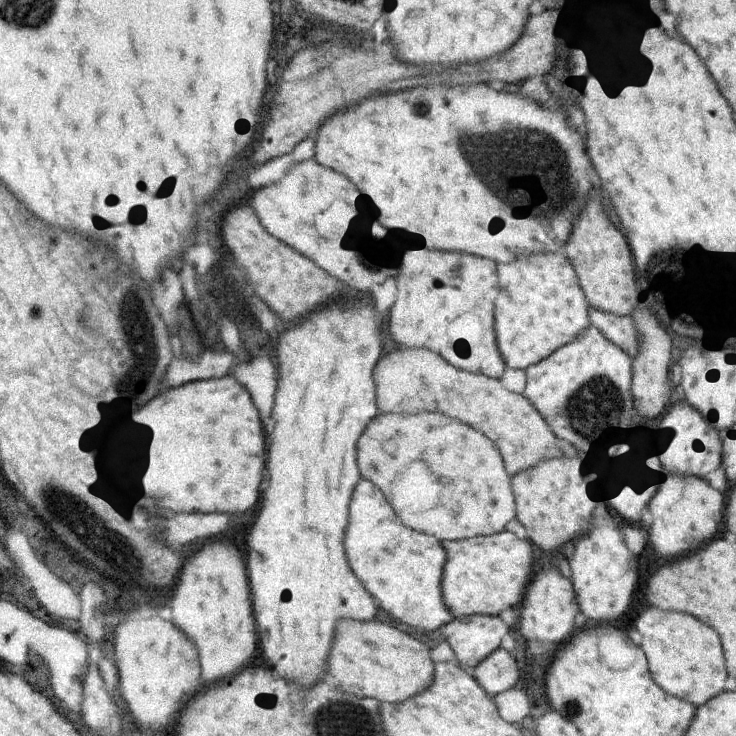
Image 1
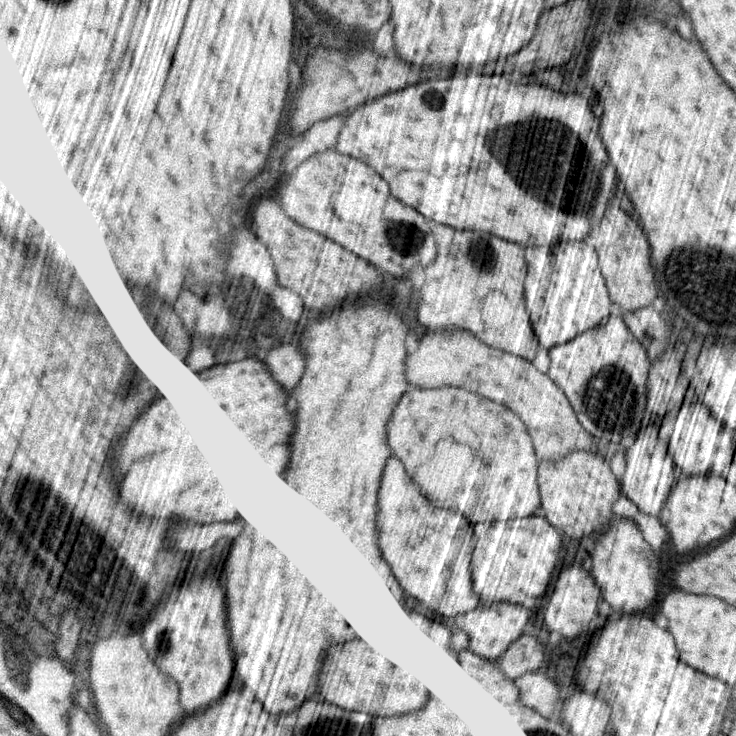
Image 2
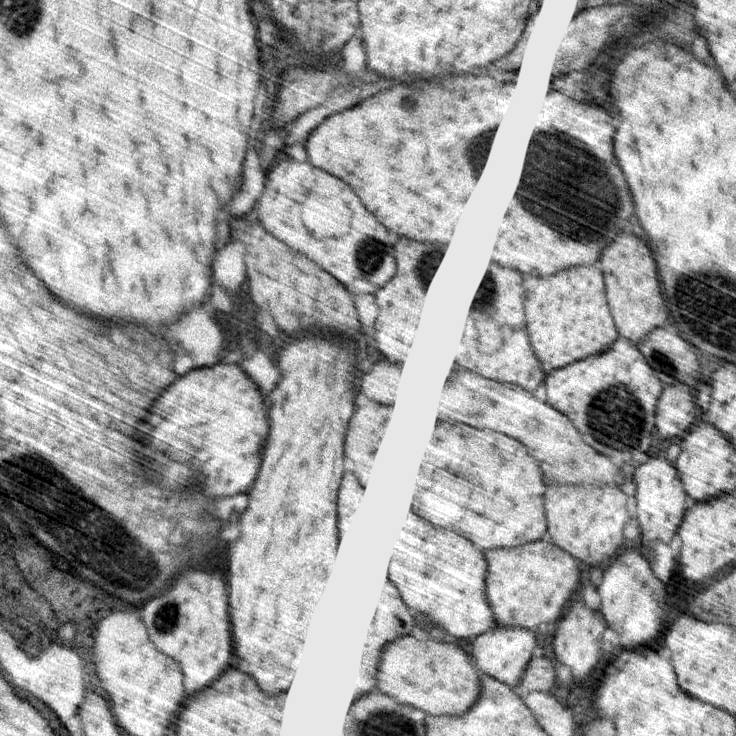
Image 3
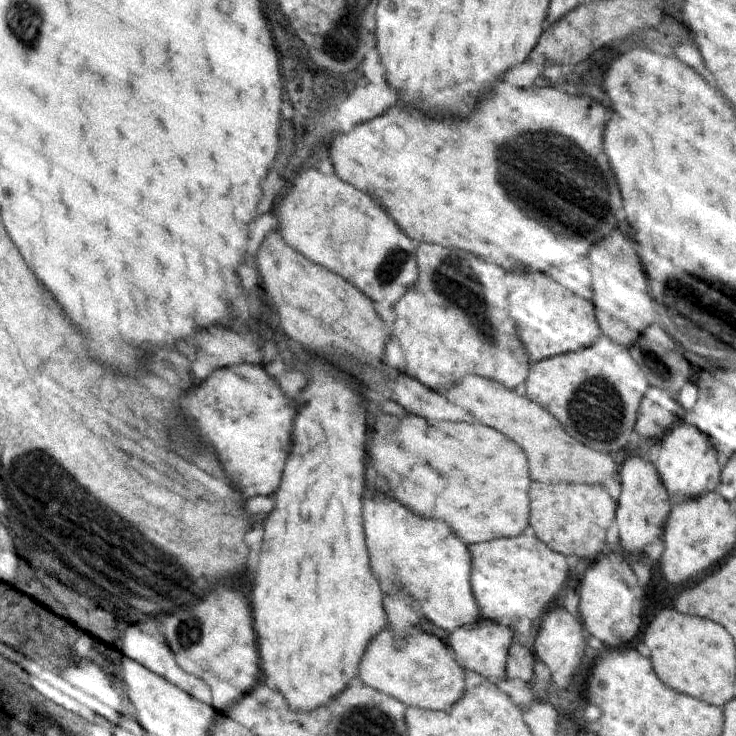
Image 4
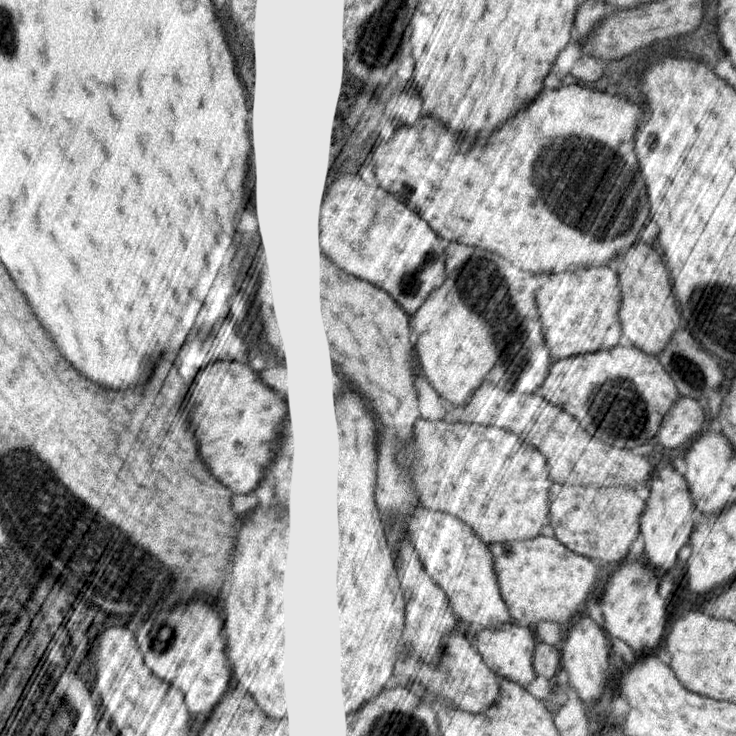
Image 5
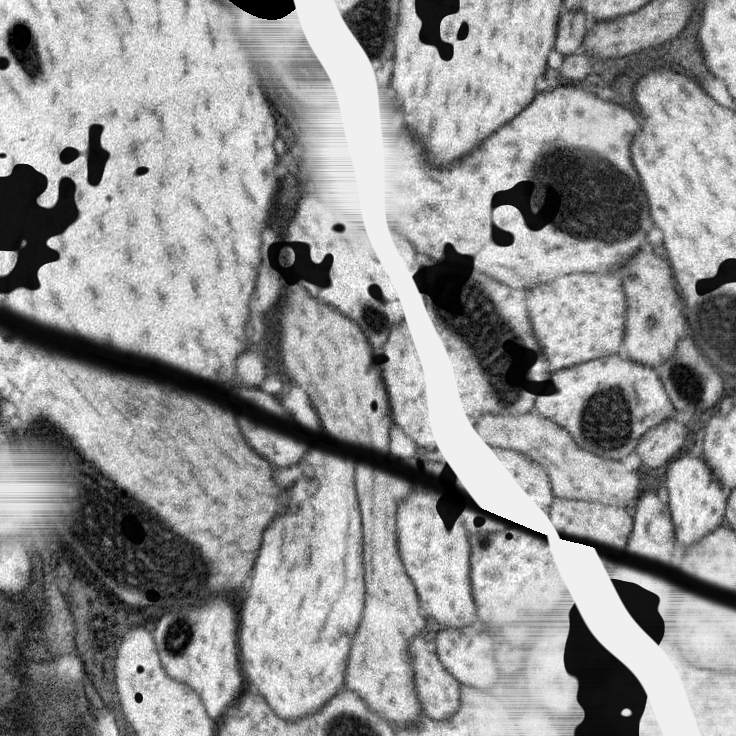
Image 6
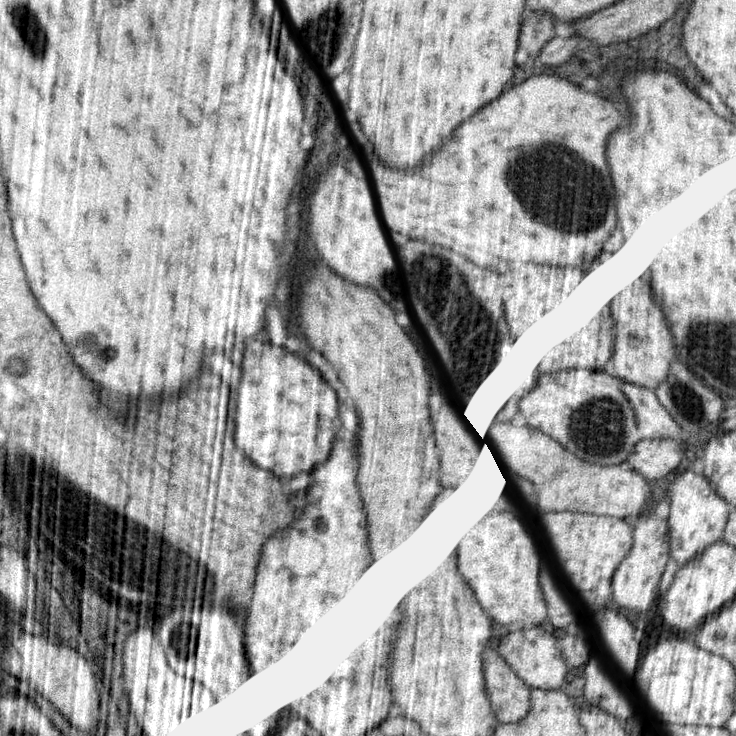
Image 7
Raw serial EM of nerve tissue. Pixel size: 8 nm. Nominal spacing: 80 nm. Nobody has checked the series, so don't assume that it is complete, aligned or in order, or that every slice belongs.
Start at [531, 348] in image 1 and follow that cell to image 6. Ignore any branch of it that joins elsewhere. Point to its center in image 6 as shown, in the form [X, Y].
[582, 318]

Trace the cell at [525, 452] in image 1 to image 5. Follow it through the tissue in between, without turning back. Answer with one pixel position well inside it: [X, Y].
[580, 460]

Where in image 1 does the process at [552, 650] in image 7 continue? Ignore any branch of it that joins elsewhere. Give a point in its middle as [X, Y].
[473, 639]

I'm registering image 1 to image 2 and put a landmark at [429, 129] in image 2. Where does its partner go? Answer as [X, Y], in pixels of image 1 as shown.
[415, 140]

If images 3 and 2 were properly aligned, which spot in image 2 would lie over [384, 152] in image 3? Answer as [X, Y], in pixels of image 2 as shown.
[417, 146]

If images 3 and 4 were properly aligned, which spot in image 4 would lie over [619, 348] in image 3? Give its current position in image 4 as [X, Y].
[599, 341]

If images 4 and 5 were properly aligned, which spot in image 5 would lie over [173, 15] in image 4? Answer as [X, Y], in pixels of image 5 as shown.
[139, 14]

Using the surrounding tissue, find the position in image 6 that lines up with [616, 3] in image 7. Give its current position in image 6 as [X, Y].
[639, 12]

